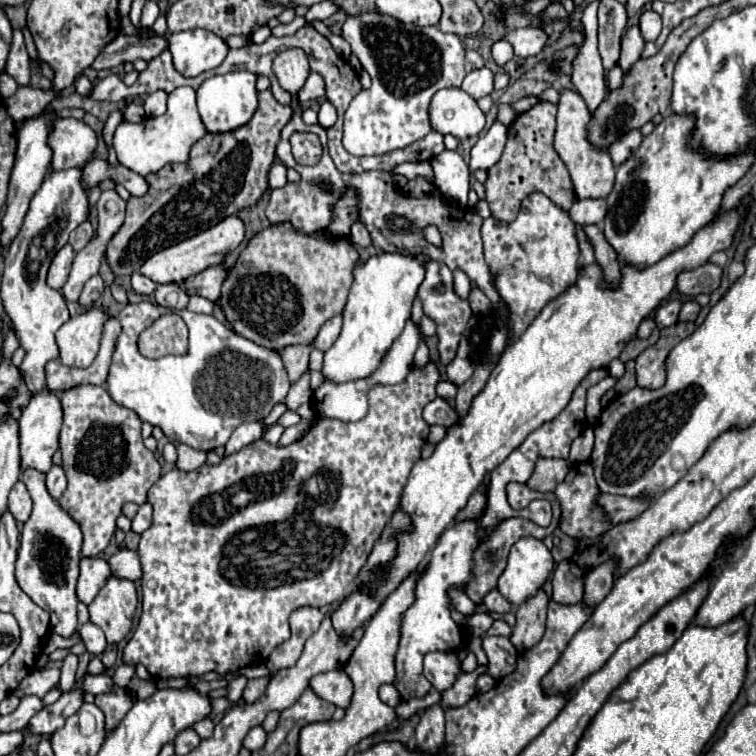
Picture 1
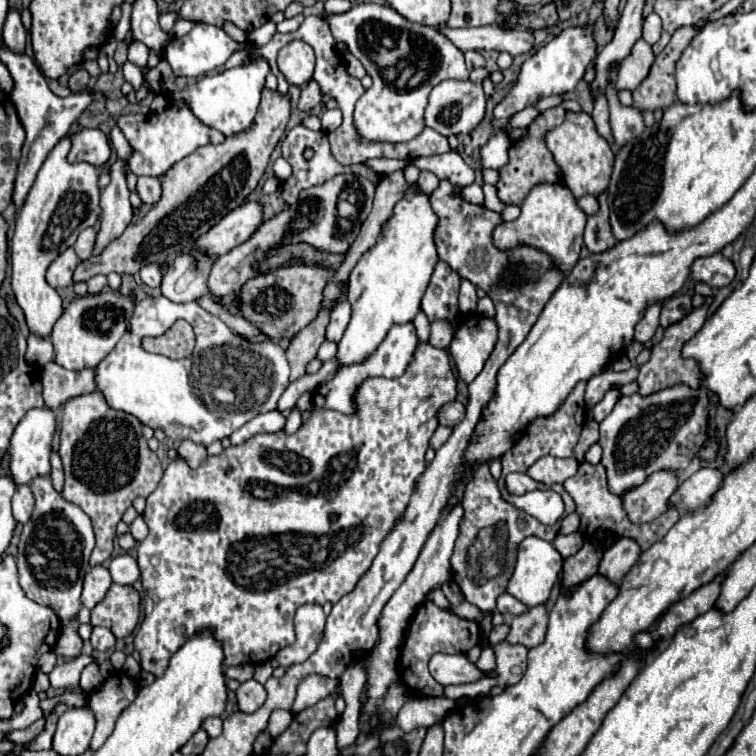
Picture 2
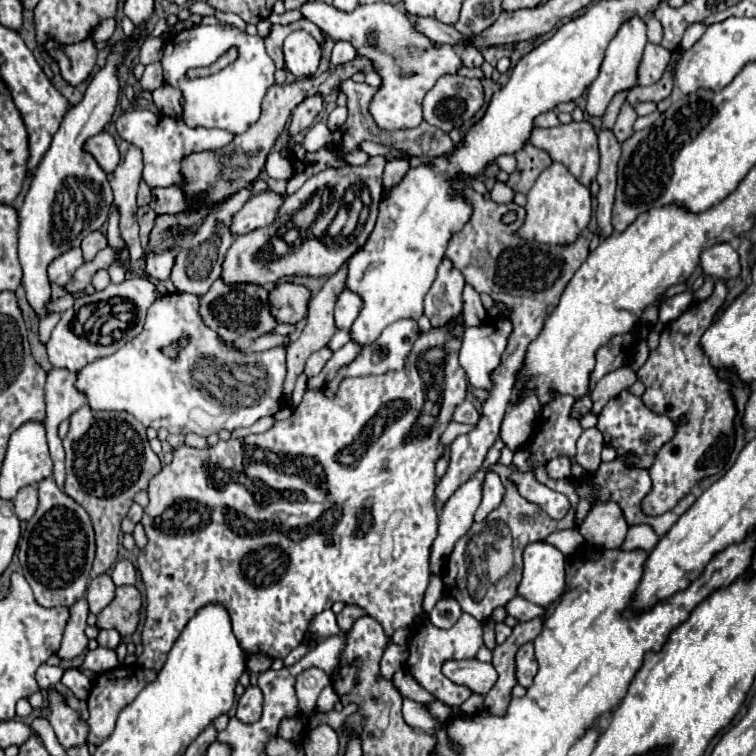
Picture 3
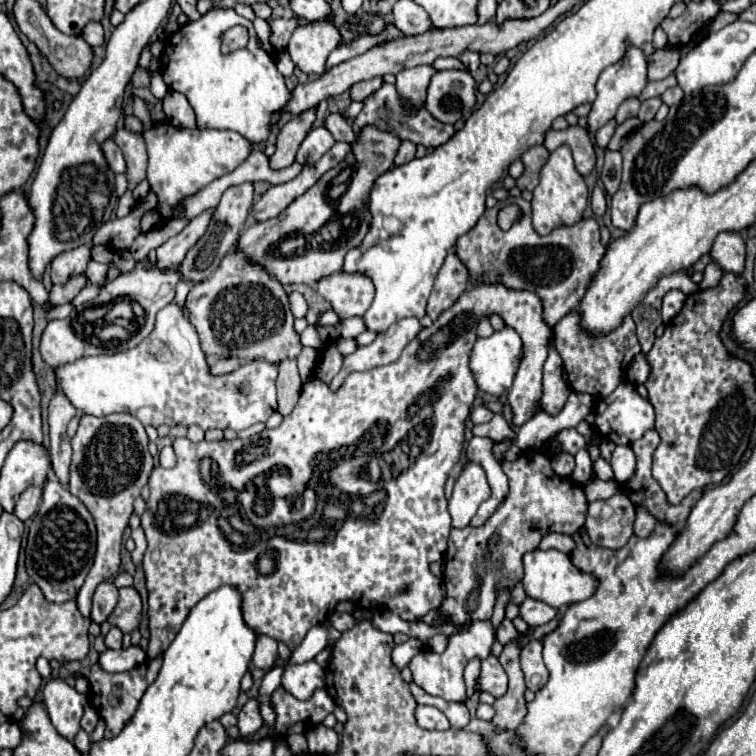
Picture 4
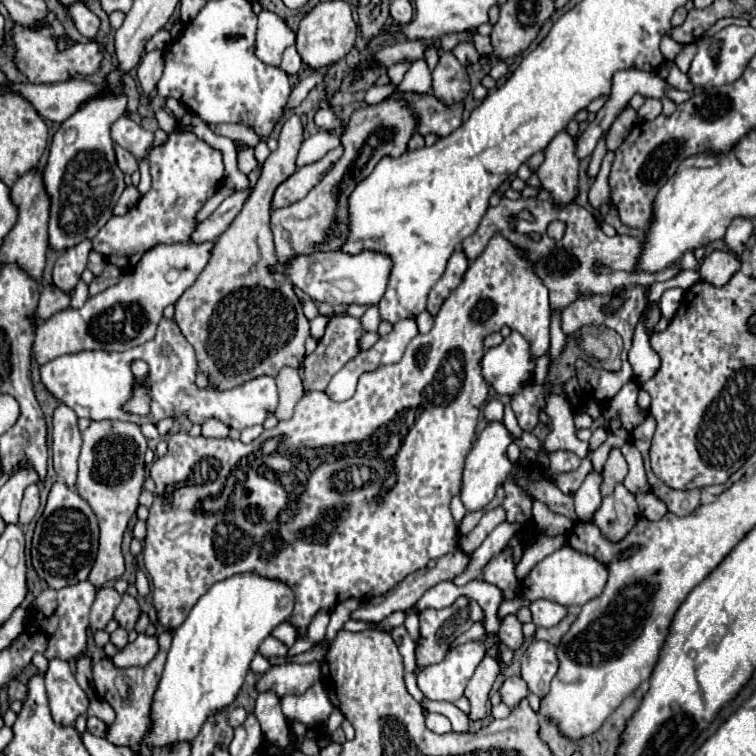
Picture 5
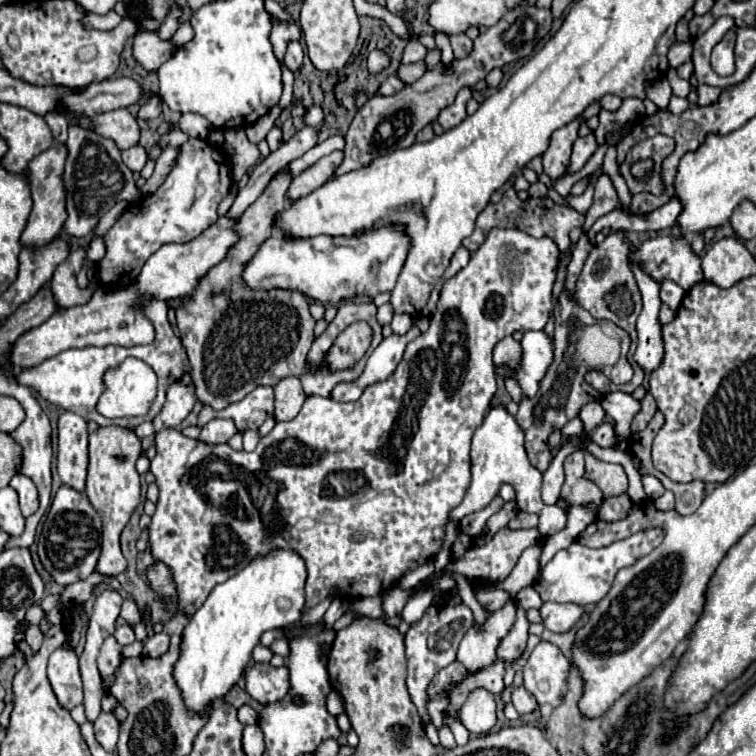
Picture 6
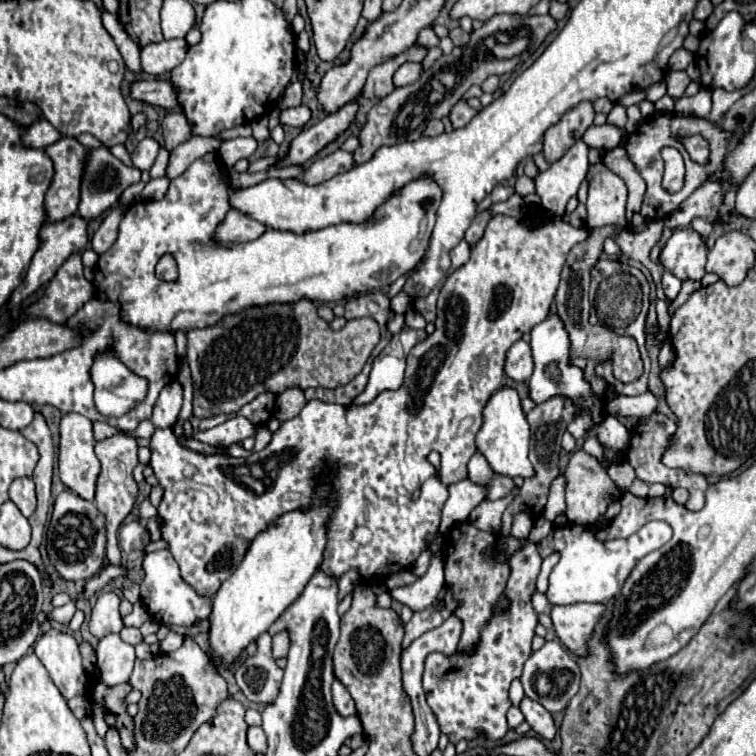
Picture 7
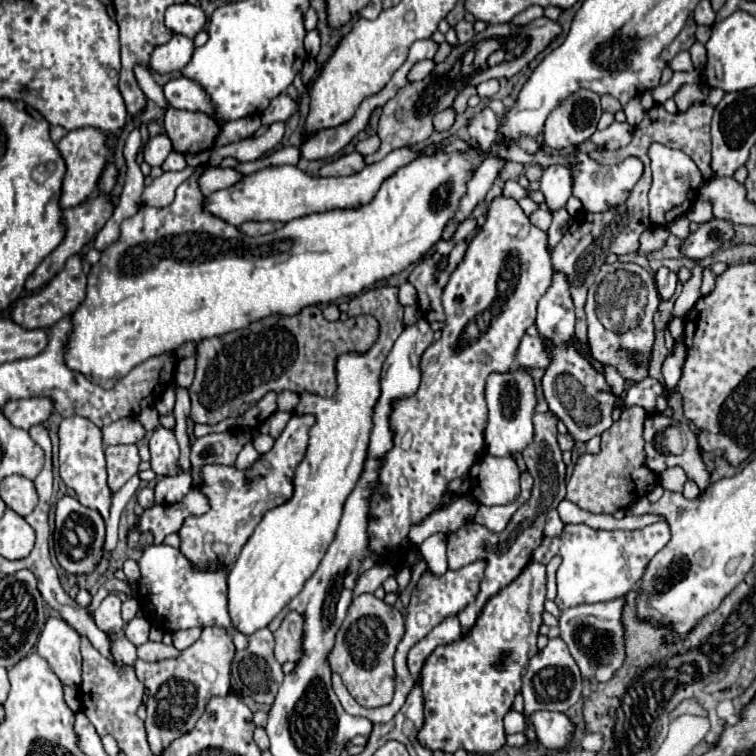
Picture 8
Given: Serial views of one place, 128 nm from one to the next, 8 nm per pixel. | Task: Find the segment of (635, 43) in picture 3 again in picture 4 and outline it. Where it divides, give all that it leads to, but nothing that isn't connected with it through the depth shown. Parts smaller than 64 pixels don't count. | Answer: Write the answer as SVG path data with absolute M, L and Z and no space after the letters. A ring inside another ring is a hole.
M630 48L614 66L608 66L596 84L598 98L592 102L592 112L588 114L588 130L596 132L608 120L614 118L618 106L628 98L638 98L648 84L646 60L638 48Z

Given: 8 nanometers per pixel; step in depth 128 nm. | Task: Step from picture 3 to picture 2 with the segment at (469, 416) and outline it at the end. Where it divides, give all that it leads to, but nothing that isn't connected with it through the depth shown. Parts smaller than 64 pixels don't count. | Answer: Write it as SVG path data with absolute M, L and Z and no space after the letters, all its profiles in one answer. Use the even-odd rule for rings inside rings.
M450 402L440 410L440 424L454 428L464 420L464 416L466 416L466 406L460 402Z

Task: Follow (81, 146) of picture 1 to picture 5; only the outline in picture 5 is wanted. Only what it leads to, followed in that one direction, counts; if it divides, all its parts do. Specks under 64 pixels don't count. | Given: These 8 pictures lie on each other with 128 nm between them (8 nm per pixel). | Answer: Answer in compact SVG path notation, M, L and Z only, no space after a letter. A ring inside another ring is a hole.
M116 146L116 160L118 160L120 170L122 170L124 174L132 174L132 172L138 170L138 160L136 160L136 156L132 156L128 150L124 150L124 148L120 148L120 146Z

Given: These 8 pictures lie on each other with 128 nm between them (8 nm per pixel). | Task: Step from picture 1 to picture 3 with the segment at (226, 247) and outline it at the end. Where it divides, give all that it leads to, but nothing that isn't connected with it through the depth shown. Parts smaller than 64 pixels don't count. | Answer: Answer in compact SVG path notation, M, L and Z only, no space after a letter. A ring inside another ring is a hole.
M264 190L260 194L252 196L252 200L248 200L244 204L244 208L234 216L232 232L246 234L250 230L270 226L276 220L278 208L282 206L282 202L284 202L284 196L280 196L272 190Z

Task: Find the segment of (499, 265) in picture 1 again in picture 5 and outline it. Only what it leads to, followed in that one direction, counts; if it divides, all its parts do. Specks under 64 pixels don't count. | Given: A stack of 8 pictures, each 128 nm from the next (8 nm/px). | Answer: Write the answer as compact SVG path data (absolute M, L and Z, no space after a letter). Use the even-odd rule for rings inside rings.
M558 132L548 148L544 150L544 162L538 168L542 188L548 190L556 204L568 204L576 198L578 186L578 164L576 140L566 132Z

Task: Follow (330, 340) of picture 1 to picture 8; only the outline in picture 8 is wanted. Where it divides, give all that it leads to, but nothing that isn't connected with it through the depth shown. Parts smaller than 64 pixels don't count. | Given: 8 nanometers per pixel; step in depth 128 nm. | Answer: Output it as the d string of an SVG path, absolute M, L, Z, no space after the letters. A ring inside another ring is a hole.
M480 146L462 152L446 152L440 148L432 156L420 156L398 168L396 174L382 182L368 204L308 214L288 222L282 230L256 238L208 216L200 208L204 196L196 182L202 174L202 170L198 170L178 186L170 206L142 206L132 218L122 222L118 242L108 246L100 262L90 268L88 296L72 314L73 331L64 346L64 362L70 370L82 372L90 382L110 388L144 360L174 352L186 342L198 344L206 338L242 330L272 314L296 316L306 306L330 304L342 296L354 296L374 282L402 272L442 238L444 228L458 212L468 182L484 156ZM200 264L212 264L212 276L192 270L192 266Z

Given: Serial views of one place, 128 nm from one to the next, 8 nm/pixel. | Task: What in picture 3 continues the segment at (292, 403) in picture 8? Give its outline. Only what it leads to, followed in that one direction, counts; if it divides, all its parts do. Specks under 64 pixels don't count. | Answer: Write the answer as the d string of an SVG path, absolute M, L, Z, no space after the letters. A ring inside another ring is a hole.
M344 264L344 268L340 268L340 272L336 272L336 276L330 276L328 282L324 284L324 288L312 298L310 308L308 308L308 324L306 324L302 336L286 348L286 352L288 352L288 354L286 354L286 368L288 368L288 374L286 374L284 388L282 388L282 390L284 390L284 396L290 396L290 394L292 394L294 382L296 382L298 374L304 370L304 364L306 364L308 356L310 356L312 352L324 348L324 346L332 340L332 336L334 336L334 332L336 332L334 316L332 316L332 312L334 312L334 302L336 302L336 294L340 292L340 288L344 288L344 282L346 282L346 264Z

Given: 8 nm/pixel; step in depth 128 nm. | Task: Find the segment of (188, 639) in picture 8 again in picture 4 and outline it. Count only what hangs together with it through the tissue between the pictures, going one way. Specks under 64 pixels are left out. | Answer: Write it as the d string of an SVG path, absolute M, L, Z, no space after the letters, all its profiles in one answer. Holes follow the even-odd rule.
M128 646L124 650L106 650L98 662L106 672L126 672L144 664L144 660L148 660L148 656L142 646Z

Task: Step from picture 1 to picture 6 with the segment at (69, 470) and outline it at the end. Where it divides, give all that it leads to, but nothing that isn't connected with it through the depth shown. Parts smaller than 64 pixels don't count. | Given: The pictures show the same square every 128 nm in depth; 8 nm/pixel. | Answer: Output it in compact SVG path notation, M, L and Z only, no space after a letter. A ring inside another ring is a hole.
M106 426L106 428L98 428L98 432L90 434L88 450L90 450L90 466L88 466L86 494L90 498L90 504L102 516L102 522L104 522L102 554L98 558L96 570L100 574L116 576L126 570L126 560L120 552L120 532L124 530L134 508L140 502L140 476L138 476L134 464L140 458L142 446L140 446L140 438L134 434L134 430Z

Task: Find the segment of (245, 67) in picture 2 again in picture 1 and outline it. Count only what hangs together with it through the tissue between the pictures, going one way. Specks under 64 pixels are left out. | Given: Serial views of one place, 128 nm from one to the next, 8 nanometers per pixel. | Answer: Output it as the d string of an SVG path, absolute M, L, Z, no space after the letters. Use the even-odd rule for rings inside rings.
M202 28L170 34L168 50L174 58L174 68L186 78L220 66L228 54L226 42L214 32ZM238 70L238 72L228 72L222 76L212 76L200 84L200 88L196 90L198 112L200 112L200 118L202 118L204 126L208 128L208 132L214 132L214 134L232 132L236 128L248 124L248 120L254 116L254 112L258 108L256 80L258 80L258 74L248 72L248 70Z

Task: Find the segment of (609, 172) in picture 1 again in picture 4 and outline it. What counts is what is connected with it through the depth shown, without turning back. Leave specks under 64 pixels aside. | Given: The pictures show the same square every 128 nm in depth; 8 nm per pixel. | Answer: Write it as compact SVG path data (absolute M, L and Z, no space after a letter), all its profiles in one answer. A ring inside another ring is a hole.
M570 126L564 132L550 130L548 136L546 136L546 140L544 140L544 146L552 152L560 144L568 144L572 148L576 170L582 176L586 176L586 174L592 172L592 168L596 164L596 156L594 156L594 146L592 146L592 140L590 140L590 134L588 134L586 128L582 128L582 126Z

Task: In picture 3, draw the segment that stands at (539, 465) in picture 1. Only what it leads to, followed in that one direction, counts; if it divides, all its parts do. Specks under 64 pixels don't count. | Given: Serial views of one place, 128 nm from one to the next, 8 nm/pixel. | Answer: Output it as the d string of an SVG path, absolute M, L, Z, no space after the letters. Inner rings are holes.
M554 458L548 462L548 476L556 478L570 478L570 458Z

